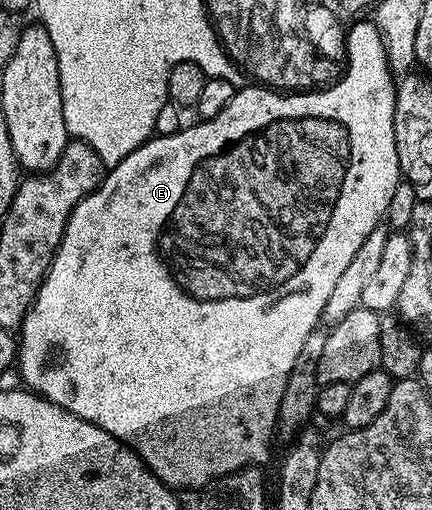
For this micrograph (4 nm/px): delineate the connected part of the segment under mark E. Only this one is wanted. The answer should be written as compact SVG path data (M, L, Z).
M366 20L355 21L351 26L348 35L348 65L344 73L333 84L319 89L317 92L279 92L269 89L261 84L249 84L243 88L235 89L232 100L228 100L228 108L220 112L220 116L195 121L195 126L188 125L181 128L174 135L164 135L162 137L151 137L150 141L143 146L135 146L132 153L124 156L120 164L109 167L108 173L103 177L102 183L96 190L93 190L84 200L80 202L70 214L70 220L66 225L66 230L62 234L62 243L58 246L57 253L54 254L53 261L50 262L50 269L46 272L46 279L38 289L38 297L35 298L33 306L29 313L23 319L20 328L20 345L18 347L18 360L16 366L21 371L25 385L35 394L41 394L52 404L80 416L80 420L88 420L104 432L116 436L125 446L131 446L135 452L142 457L144 464L154 473L165 486L173 488L175 491L194 490L205 488L218 481L226 474L234 474L238 470L244 470L248 466L258 466L270 454L270 441L275 440L276 431L279 429L278 413L280 412L280 402L284 397L285 385L288 384L289 373L295 367L296 356L300 353L300 348L307 343L308 336L319 329L322 320L322 309L324 304L328 304L328 296L332 292L332 287L336 284L337 278L344 273L344 268L348 268L352 256L364 244L368 232L376 228L383 221L382 217L386 214L386 209L390 206L390 201L394 198L394 193L398 190L398 182L402 178L402 170L398 167L398 157L396 156L396 136L394 135L394 91L396 89L395 79L392 77L390 64L386 60L386 45L382 43L382 34L373 21Z

